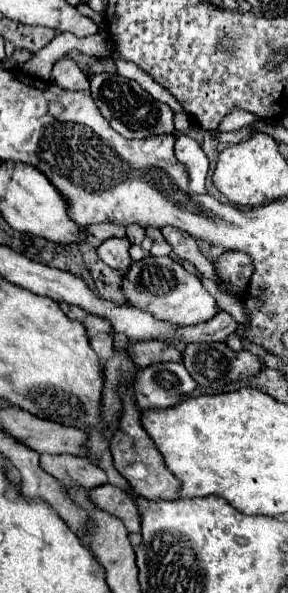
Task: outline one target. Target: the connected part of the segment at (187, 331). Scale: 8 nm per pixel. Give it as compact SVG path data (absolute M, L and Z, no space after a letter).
M218 312L212 320L194 324L194 326L184 326L180 328L180 334L184 334L184 342L178 346L190 344L190 342L224 342L230 334L234 334L238 324L228 312Z

